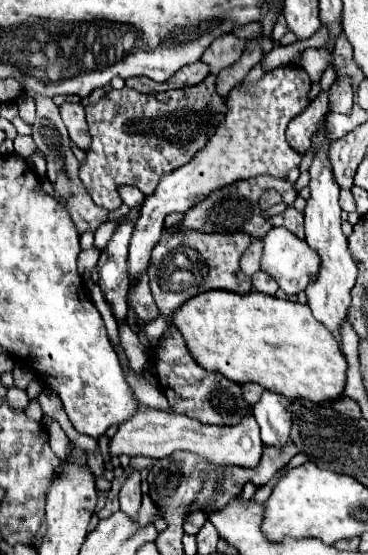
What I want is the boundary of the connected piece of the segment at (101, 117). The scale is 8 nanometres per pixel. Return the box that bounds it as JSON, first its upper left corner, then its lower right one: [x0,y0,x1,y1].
[80,75,226,211]

